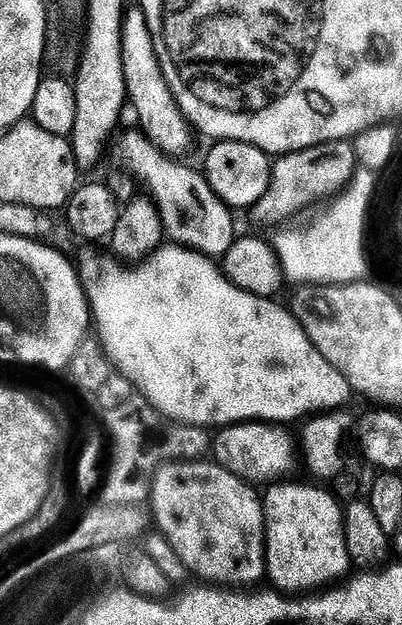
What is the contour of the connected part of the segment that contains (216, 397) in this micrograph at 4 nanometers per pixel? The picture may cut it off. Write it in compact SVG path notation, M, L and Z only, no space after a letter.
M161 246L149 257L148 261L141 263L137 268L140 269L136 273L120 272L116 265L110 265L92 285L90 283L87 285L86 295L90 301L90 312L95 321L102 319L103 316L125 316L128 320L136 320L136 332L115 332L112 329L104 328L98 332L98 340L101 345L108 340L108 343L103 345L103 349L109 354L115 367L117 369L120 367L121 374L130 383L140 387L139 395L147 403L157 410L172 408L168 412L169 418L167 416L169 421L179 422L181 425L199 426L209 426L208 424L231 424L232 426L237 422L249 421L284 422L282 420L296 420L299 416L308 418L313 414L327 414L345 407L344 403L347 402L348 396L350 397L346 378L338 374L338 370L334 370L330 362L326 362L326 358L322 358L320 351L312 345L311 338L304 333L302 326L285 305L283 308L282 305L275 304L277 302L275 299L264 299L237 288L211 259L191 249Z

